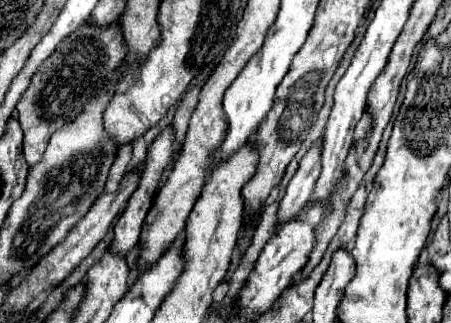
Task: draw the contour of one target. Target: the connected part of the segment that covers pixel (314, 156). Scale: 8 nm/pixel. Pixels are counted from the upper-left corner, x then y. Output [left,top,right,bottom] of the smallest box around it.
[277,146,323,228]

